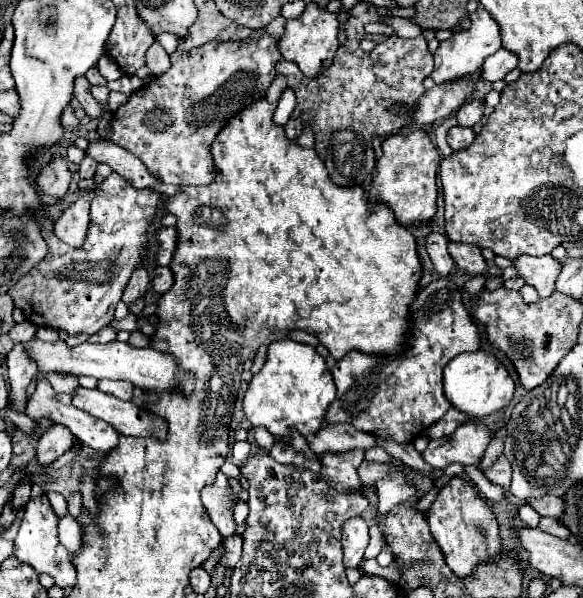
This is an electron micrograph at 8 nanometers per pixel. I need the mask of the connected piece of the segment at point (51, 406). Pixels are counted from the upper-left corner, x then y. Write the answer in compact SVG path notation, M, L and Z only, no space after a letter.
M45 380L37 382L35 394L27 400L27 410L25 410L25 414L27 414L29 418L33 418L33 420L51 420L53 424L61 424L61 426L69 428L71 434L73 434L79 442L83 442L85 446L89 446L89 448L93 448L93 450L97 450L97 452L109 452L113 446L117 446L117 436L119 436L119 434L117 434L117 430L115 430L113 426L105 424L103 420L97 420L97 418L89 416L87 412L83 412L83 410L79 410L79 408L73 408L71 404L59 402L59 400L55 398L55 390L53 390Z

